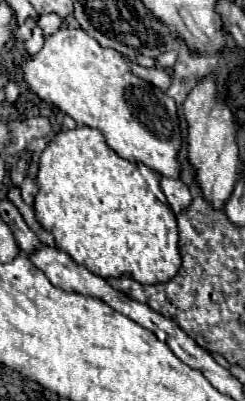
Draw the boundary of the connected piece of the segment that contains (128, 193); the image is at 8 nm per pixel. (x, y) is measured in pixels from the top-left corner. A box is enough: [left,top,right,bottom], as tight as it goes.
[35,127,181,285]

